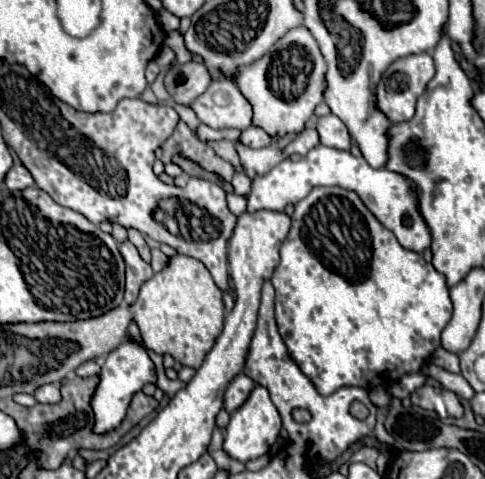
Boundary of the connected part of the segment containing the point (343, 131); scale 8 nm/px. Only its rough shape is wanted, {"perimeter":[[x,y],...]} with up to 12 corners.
{"perimeter":[[335,114],[317,118],[323,146],[349,152],[351,136]]}

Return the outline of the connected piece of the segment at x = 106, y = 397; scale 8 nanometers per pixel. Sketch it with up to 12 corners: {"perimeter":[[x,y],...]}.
{"perimeter":[[127,336],[99,372],[93,432],[121,426],[131,398],[155,366]]}

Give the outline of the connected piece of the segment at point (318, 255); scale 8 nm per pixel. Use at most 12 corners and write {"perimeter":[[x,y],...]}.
{"perimeter":[[353,190],[295,204],[271,282],[323,396],[431,362],[445,276]]}

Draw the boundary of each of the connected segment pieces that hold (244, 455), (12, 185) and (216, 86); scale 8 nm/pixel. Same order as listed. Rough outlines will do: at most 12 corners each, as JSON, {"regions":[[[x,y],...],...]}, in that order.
{"regions":[[[257,384],[231,414],[225,448],[241,462],[267,454],[281,416]],[[13,166],[5,184],[9,190],[25,190],[33,186],[29,170]],[[215,80],[191,110],[217,130],[251,126],[251,106],[233,80]]]}

